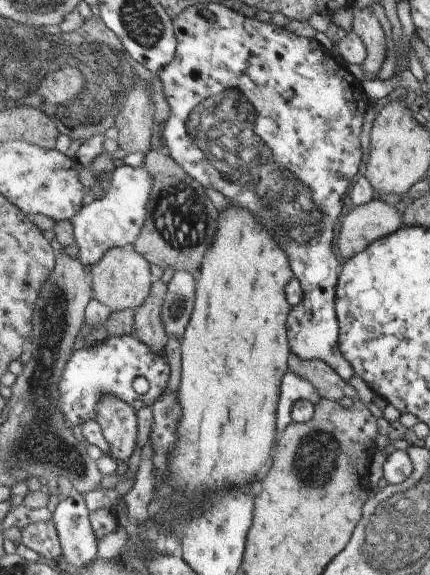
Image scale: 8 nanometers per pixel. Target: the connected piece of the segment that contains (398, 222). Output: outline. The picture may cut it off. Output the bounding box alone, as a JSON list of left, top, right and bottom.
[338,198,405,260]

